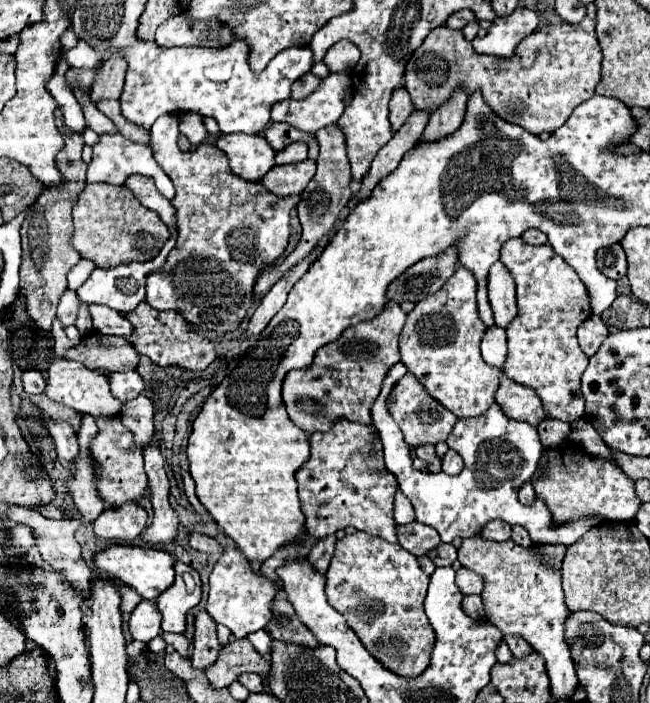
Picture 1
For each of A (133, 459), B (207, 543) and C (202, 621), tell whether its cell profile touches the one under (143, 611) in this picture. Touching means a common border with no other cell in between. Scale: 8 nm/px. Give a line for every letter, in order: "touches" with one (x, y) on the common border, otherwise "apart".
A: apart
B: apart
C: apart

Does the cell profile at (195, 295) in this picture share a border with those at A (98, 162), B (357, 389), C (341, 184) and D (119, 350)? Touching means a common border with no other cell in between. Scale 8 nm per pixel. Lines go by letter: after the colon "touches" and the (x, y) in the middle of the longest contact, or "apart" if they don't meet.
A: touches (165, 172)
B: apart
C: touches (257, 277)
D: apart

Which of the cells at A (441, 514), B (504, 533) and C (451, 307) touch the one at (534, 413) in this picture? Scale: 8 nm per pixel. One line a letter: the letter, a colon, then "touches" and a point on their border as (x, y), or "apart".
A: touches (511, 417)
B: apart
C: touches (498, 388)

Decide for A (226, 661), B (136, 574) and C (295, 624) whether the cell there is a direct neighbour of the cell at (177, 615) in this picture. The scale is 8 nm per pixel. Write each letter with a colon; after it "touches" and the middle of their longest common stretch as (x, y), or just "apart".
A: apart
B: touches (171, 583)
C: apart

